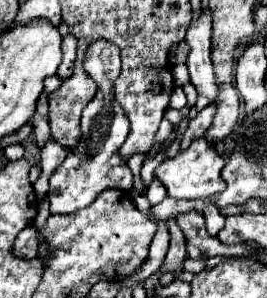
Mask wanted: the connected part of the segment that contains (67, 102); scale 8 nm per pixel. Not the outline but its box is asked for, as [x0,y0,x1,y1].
[48,49,96,149]

